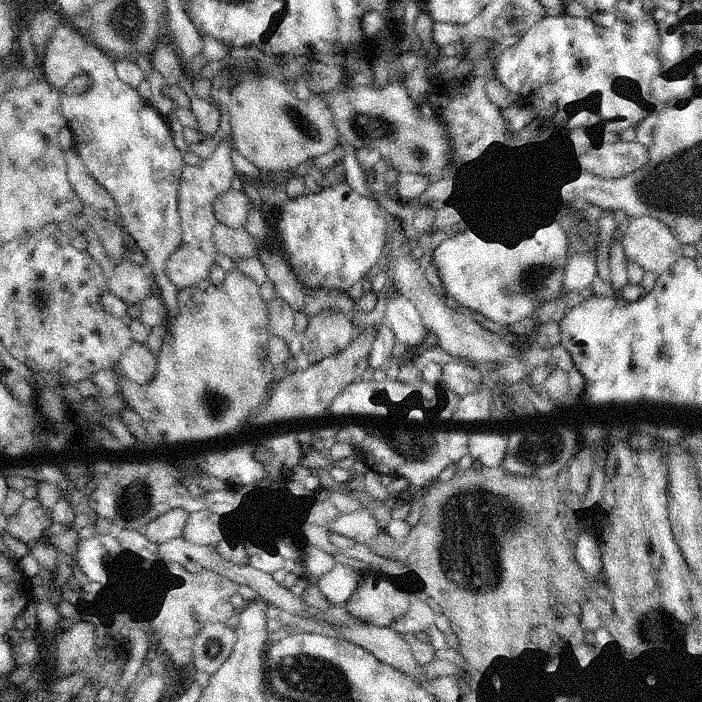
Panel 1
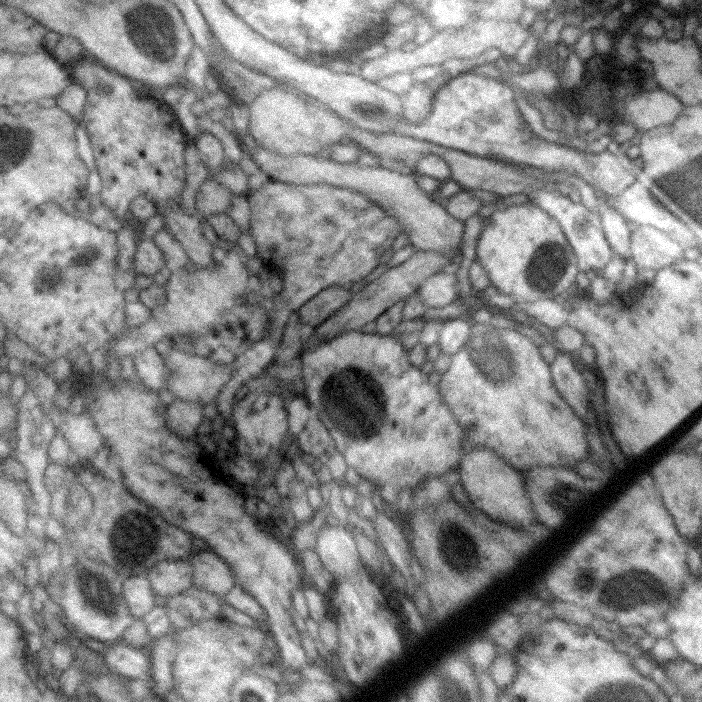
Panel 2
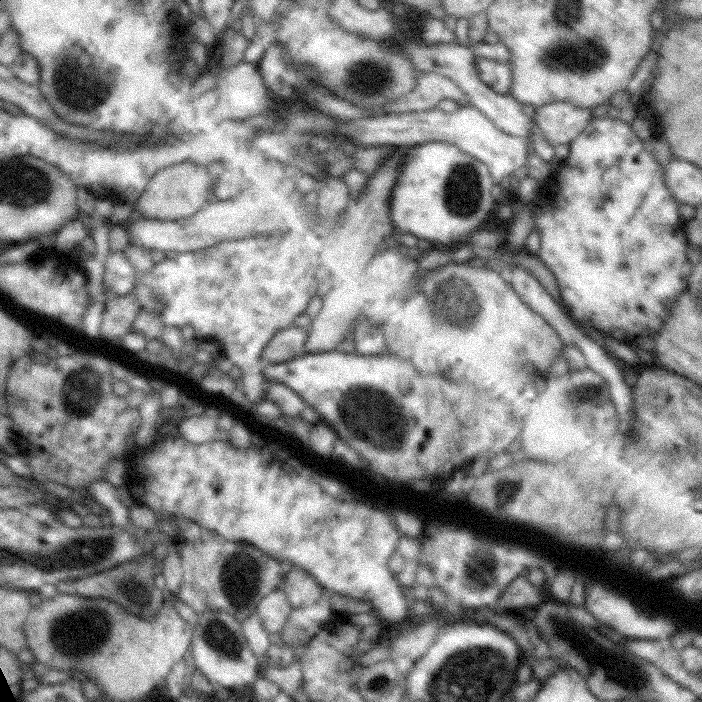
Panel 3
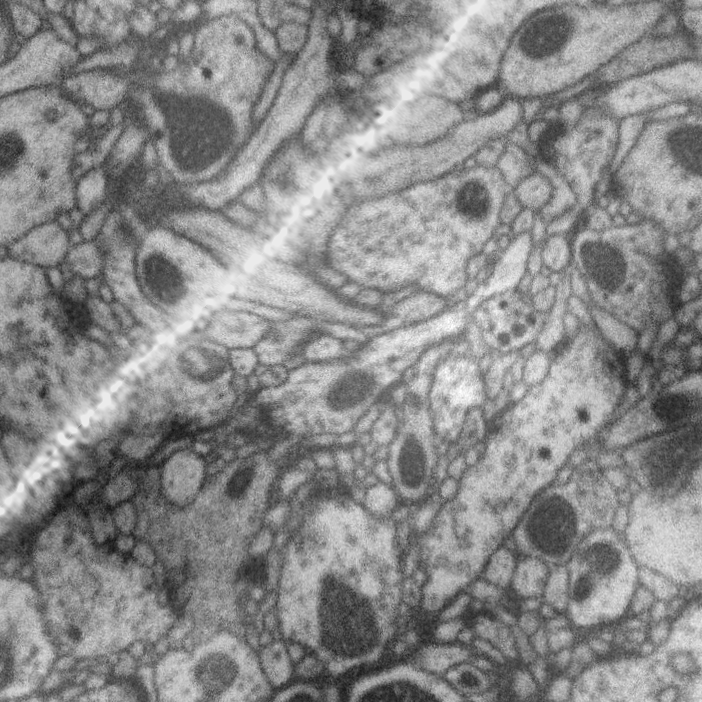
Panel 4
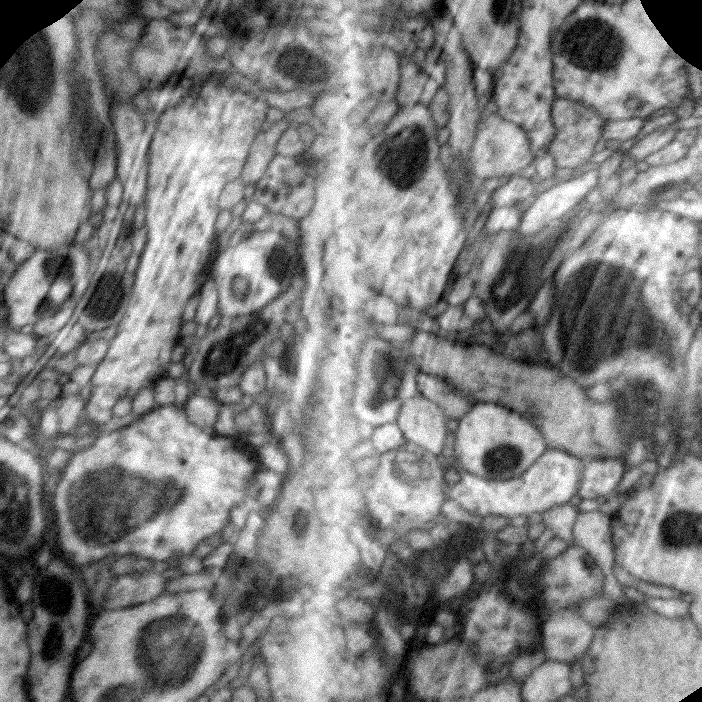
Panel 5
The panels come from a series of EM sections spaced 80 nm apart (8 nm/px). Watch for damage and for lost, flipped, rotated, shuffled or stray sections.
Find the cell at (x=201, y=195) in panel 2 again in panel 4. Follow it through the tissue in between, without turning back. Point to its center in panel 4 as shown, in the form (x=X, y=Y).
(x=532, y=193)

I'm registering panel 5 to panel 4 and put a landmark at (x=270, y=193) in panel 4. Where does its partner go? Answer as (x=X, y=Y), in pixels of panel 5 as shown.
(x=513, y=309)

